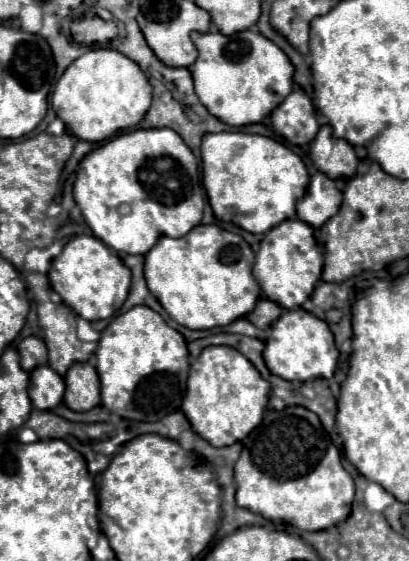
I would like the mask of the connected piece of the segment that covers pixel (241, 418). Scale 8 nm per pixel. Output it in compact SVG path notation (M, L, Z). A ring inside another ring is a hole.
M206 347L192 365L192 381L188 373L182 411L202 439L214 447L224 447L242 441L256 425L260 425L268 397L268 381L260 377L256 367L242 353L228 347Z

